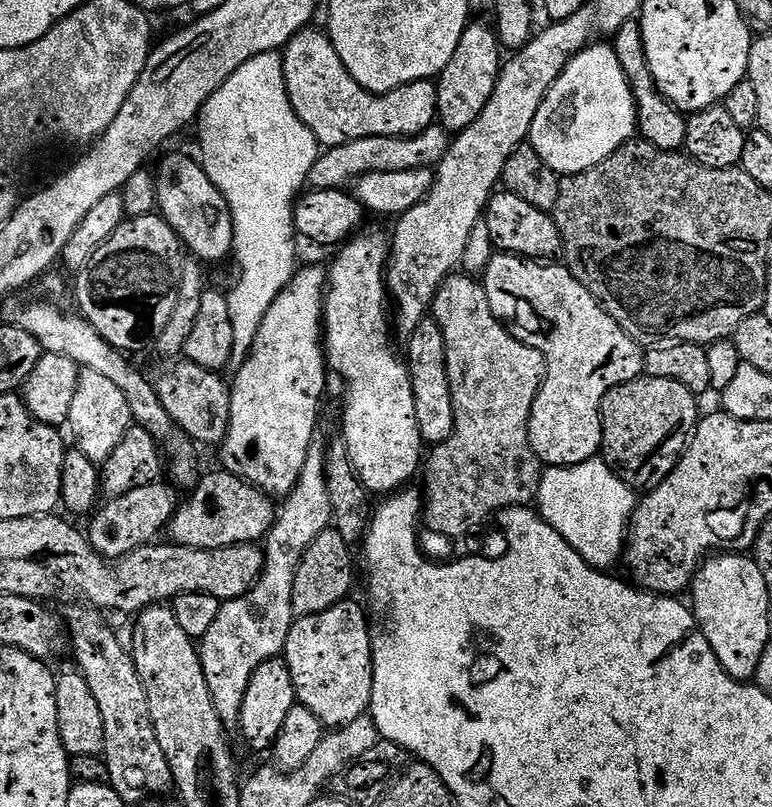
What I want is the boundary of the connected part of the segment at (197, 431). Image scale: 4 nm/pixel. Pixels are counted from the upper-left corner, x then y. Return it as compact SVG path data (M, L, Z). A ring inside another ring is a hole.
M198 365L194 368L184 368L184 376L180 376L176 383L171 382L169 378L162 379L161 384L158 384L158 395L168 411L169 421L183 432L189 441L197 445L223 445L230 426L232 394L229 385L224 385L217 373L208 372Z

